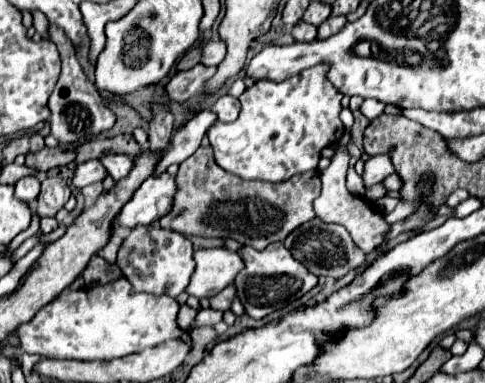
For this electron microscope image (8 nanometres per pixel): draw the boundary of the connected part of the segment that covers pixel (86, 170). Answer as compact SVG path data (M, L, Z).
M87 161L87 163L75 163L75 173L73 173L73 185L77 185L79 189L95 183L95 181L103 181L105 177L105 169L101 167L101 163L97 161Z

